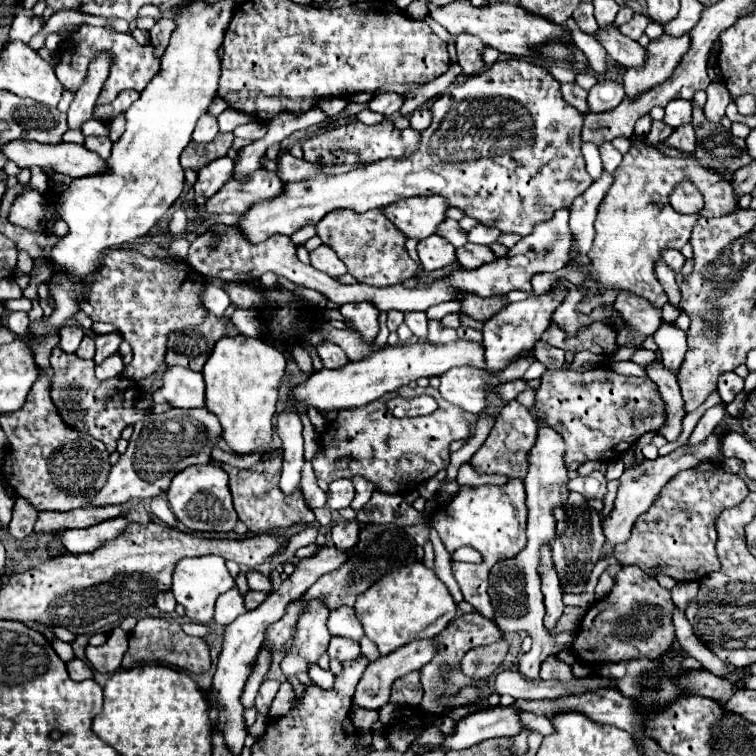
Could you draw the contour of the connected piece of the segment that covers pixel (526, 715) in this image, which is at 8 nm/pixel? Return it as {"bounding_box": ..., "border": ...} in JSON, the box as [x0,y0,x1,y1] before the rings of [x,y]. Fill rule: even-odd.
{"bounding_box":[519,712,553,736],"border":[[[519,712],[519,718],[521,718],[525,730],[535,730],[535,732],[541,732],[543,736],[553,732],[553,726],[547,716],[537,716],[533,712]]]}

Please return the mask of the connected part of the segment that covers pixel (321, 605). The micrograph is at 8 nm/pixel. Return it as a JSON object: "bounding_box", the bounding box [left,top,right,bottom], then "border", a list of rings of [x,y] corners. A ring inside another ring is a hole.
{"bounding_box":[281,598,331,676],"border":[[[321,598],[307,604],[295,626],[293,646],[281,662],[285,676],[293,676],[299,670],[307,672],[309,662],[317,662],[319,656],[327,652],[327,644],[331,640],[331,632],[327,632],[327,616],[329,608]]]}

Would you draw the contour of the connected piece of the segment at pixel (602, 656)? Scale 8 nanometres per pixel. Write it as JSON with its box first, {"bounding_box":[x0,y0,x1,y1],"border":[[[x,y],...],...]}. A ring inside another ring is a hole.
{"bounding_box":[573,566,675,662],"border":[[[623,566],[617,576],[611,594],[605,600],[595,602],[573,642],[573,654],[585,662],[623,662],[633,658],[657,660],[675,644],[675,628],[671,622],[673,600],[671,592],[661,588],[659,582],[645,574],[639,566]]]}

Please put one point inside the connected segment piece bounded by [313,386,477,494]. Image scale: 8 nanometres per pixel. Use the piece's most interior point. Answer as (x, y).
(397, 454)

